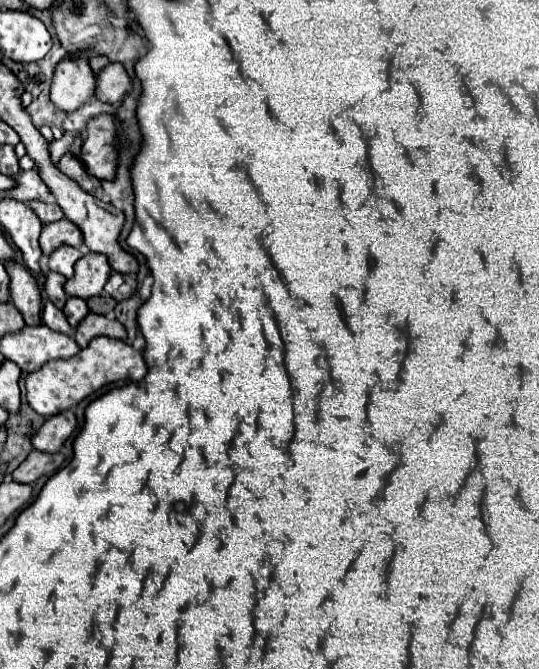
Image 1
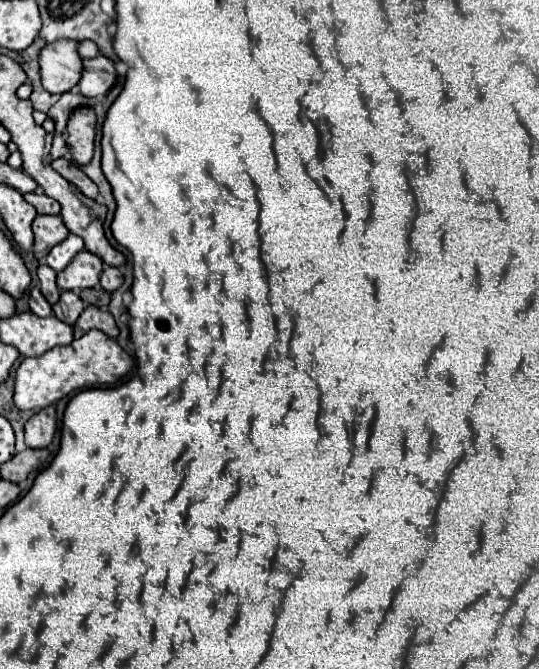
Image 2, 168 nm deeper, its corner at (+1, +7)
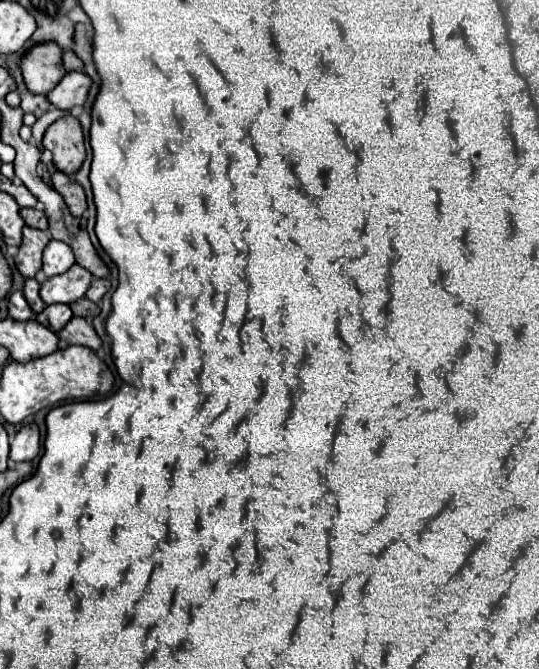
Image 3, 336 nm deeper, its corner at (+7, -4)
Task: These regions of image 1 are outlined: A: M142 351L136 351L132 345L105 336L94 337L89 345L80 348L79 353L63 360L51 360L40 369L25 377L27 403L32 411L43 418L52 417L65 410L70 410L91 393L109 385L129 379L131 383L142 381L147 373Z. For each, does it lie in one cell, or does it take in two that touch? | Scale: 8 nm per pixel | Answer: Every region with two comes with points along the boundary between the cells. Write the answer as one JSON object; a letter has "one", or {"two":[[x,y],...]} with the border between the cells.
{"A":"one"}

